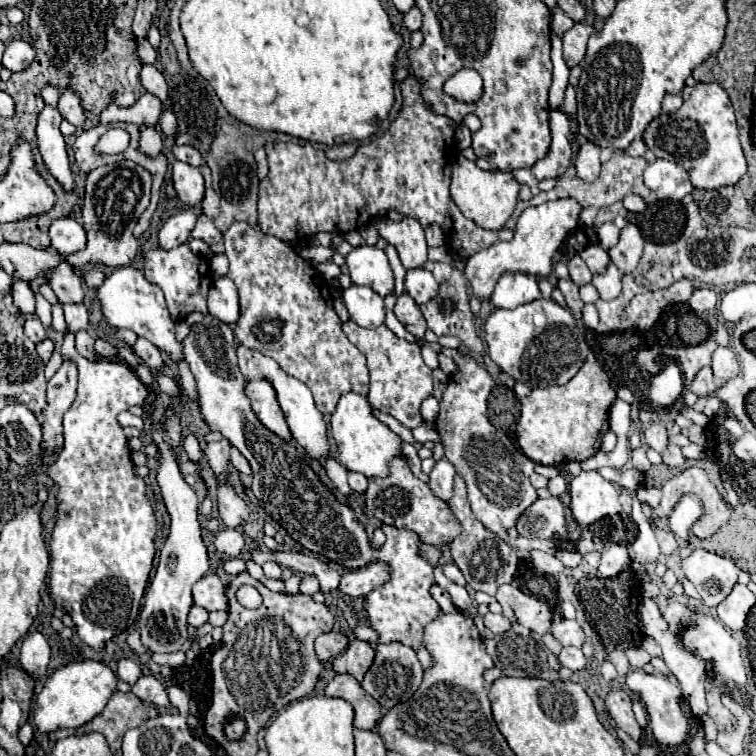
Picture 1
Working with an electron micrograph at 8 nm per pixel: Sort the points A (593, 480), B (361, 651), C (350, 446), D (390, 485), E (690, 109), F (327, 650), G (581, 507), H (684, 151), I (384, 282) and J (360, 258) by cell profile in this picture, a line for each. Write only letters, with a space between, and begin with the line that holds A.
A G
B
C
D
E H
F
I J

